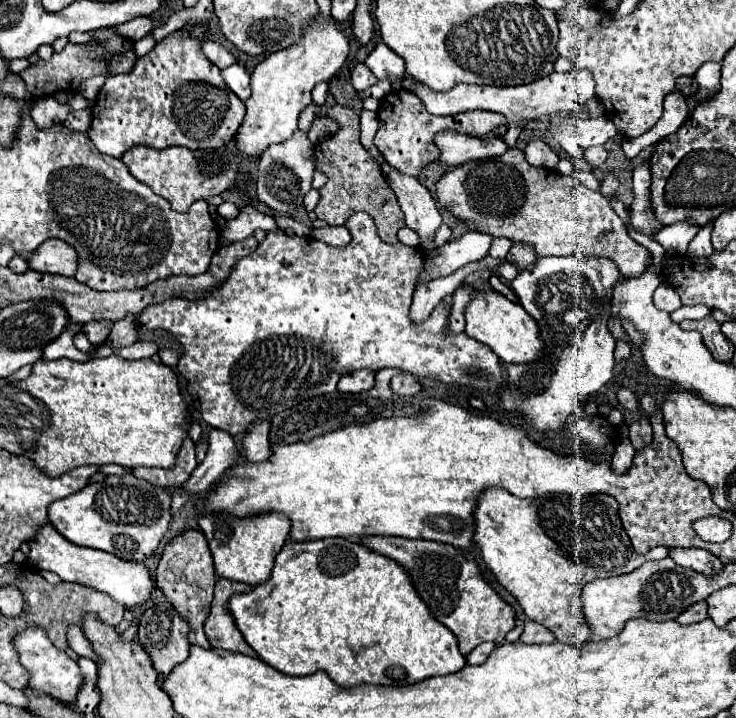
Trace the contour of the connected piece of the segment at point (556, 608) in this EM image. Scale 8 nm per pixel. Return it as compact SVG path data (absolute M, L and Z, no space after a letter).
M488 487L476 501L474 519L474 545L494 579L514 595L526 617L548 627L558 641L572 647L582 647L590 639L582 605L578 607L578 591L582 593L586 583L624 575L650 559L670 555L666 547L656 547L648 555L638 555L632 549L618 515L618 501L612 495L578 499L568 493L554 493L536 497L534 503L506 493L502 487Z

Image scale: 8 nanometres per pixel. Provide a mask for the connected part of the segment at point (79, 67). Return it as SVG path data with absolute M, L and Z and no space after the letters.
M100 29L96 35L96 41L86 43L86 45L72 45L68 43L60 53L54 53L50 61L38 61L30 65L20 77L26 83L26 89L34 95L52 95L56 91L66 91L66 93L76 93L80 89L80 83L92 75L118 75L118 73L128 73L134 67L136 55L132 49L132 41L126 37L120 37L114 29Z

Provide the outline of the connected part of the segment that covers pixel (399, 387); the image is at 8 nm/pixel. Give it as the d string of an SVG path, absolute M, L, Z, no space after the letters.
M398 375L398 377L392 379L390 385L392 385L392 391L396 395L408 395L408 397L416 395L422 389L422 385L412 375Z

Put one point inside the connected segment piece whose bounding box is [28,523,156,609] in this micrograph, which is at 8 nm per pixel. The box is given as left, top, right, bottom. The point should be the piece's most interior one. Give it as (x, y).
(128, 582)

